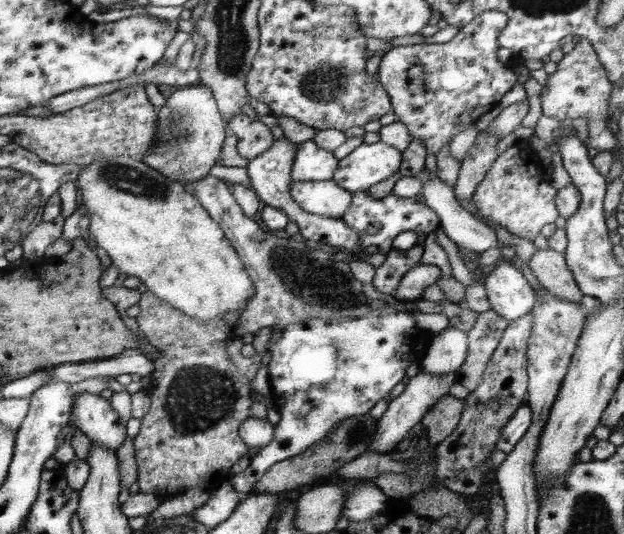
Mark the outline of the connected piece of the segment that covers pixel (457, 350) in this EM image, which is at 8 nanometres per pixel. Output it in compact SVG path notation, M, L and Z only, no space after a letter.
M447 327L435 334L419 366L424 372L440 378L458 373L467 358L468 346L466 331Z

